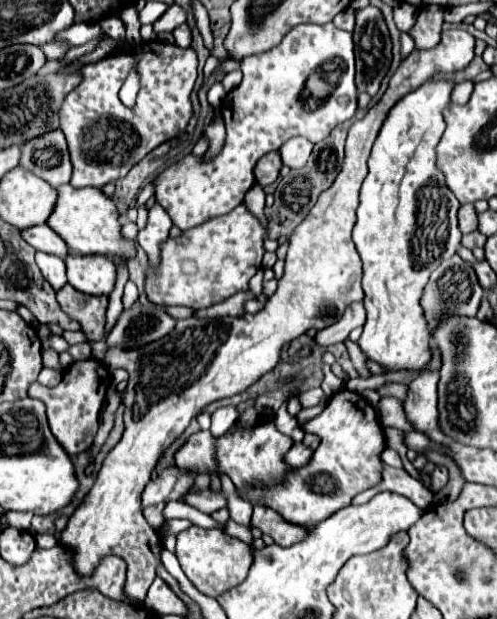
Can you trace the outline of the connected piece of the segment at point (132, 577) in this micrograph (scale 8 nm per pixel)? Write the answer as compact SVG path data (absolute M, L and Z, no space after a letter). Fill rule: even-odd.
M450 29L442 31L442 41L430 49L430 51L412 51L396 69L392 75L386 93L382 99L364 115L364 119L356 121L346 139L346 157L342 163L342 169L332 183L332 187L318 197L318 203L312 207L310 215L294 229L290 237L290 247L286 255L286 271L284 277L278 283L276 293L266 301L264 309L256 315L244 315L244 317L218 317L218 319L196 319L188 317L176 323L176 329L168 333L168 337L162 337L160 341L154 341L152 345L142 345L140 349L116 349L110 347L106 353L104 363L106 365L120 365L130 373L130 381L126 391L122 393L122 403L126 407L124 411L124 435L118 441L118 445L106 455L102 469L96 475L94 487L84 497L84 501L78 505L78 509L68 519L66 529L62 531L58 543L72 553L72 567L76 569L76 575L90 577L100 563L100 559L108 555L118 555L126 561L126 593L128 597L142 601L146 599L148 587L152 585L156 577L156 565L160 563L160 535L152 531L152 527L142 517L142 509L136 509L136 503L140 503L142 491L156 467L158 457L162 451L186 429L192 417L196 417L204 405L222 399L232 397L248 389L254 381L258 381L266 371L270 371L278 359L280 349L284 343L296 339L298 335L306 333L308 329L324 329L332 325L336 319L342 317L344 309L352 303L358 303L364 299L364 291L360 285L362 279L362 261L358 257L358 251L352 243L352 227L356 223L356 209L358 209L358 195L360 185L368 173L366 161L370 157L370 149L378 137L378 131L388 115L388 111L410 91L424 85L428 79L432 79L438 73L452 73L468 67L468 63L474 59L474 45L476 39L462 29Z

